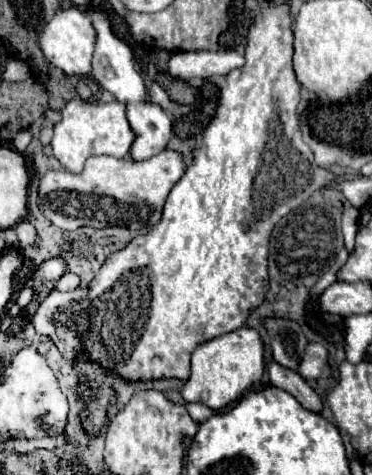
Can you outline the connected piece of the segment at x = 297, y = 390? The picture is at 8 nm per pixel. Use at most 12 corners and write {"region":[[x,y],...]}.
{"region":[[269,363],[271,385],[291,393],[305,409],[319,413],[321,399],[291,369]]}

